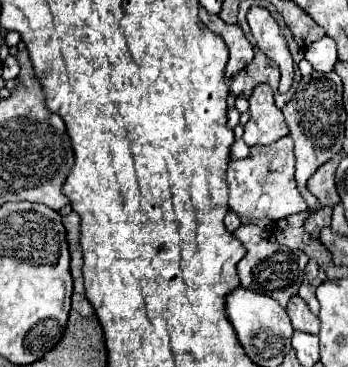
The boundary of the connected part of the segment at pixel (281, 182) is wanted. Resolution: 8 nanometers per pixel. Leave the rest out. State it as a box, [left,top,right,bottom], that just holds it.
[226,135,308,221]

